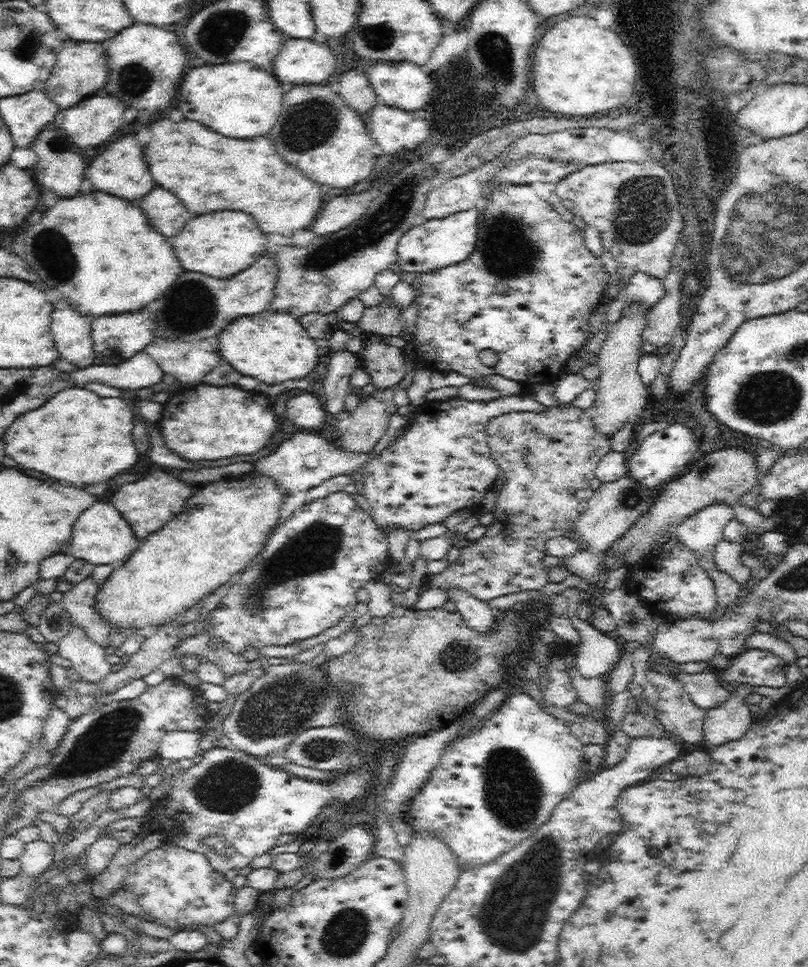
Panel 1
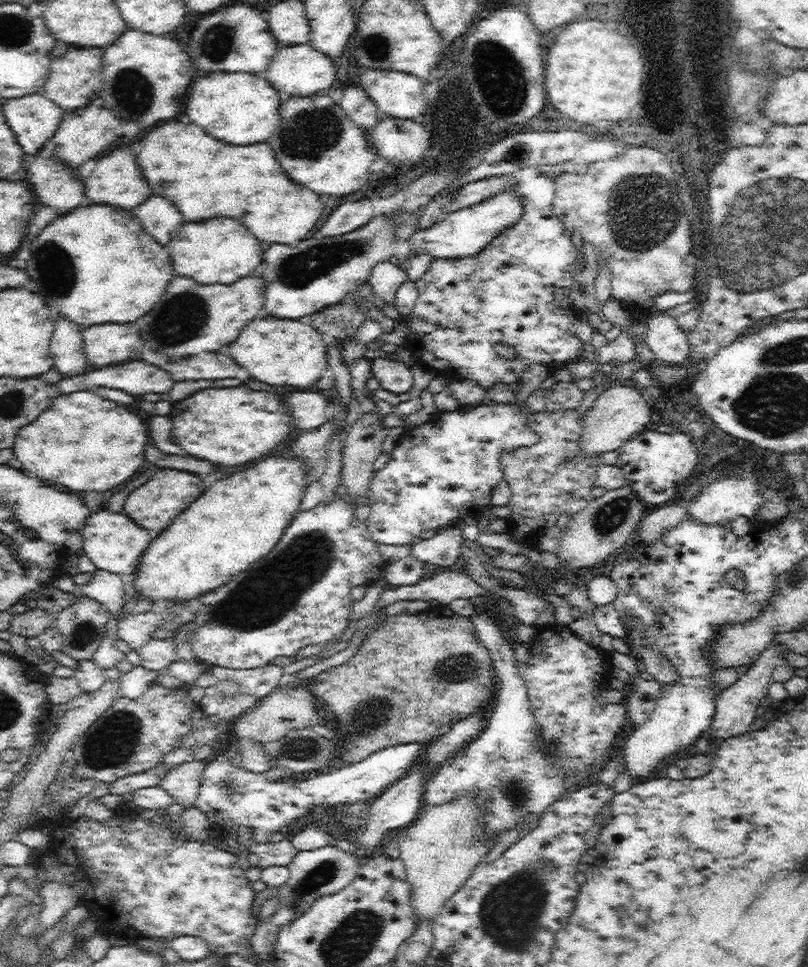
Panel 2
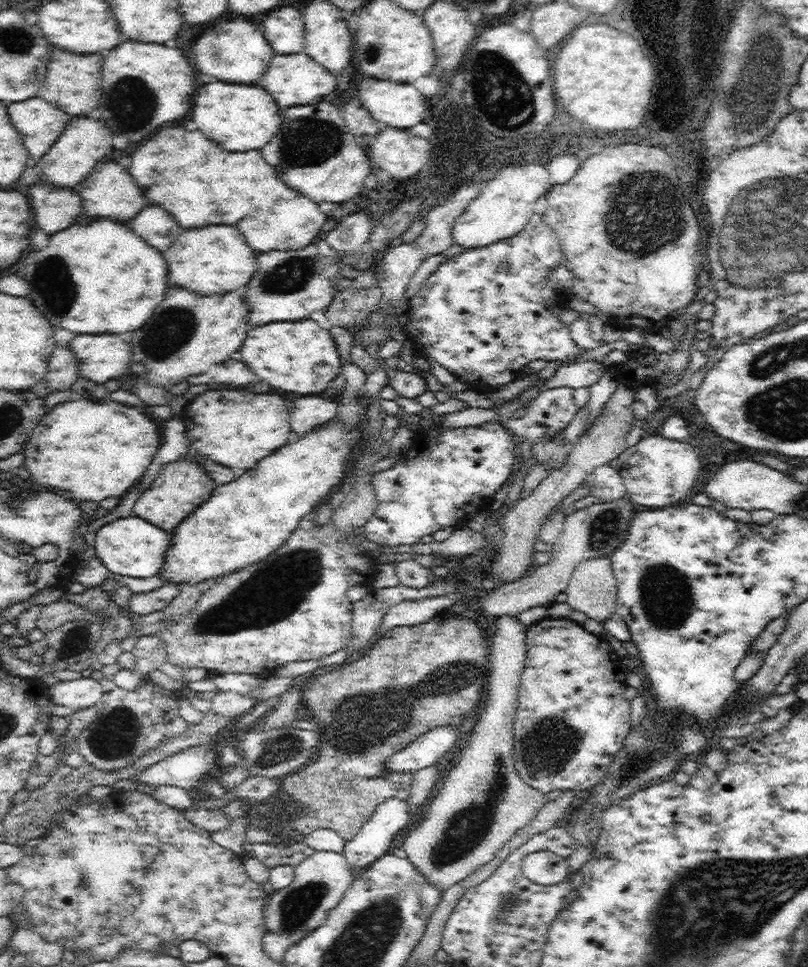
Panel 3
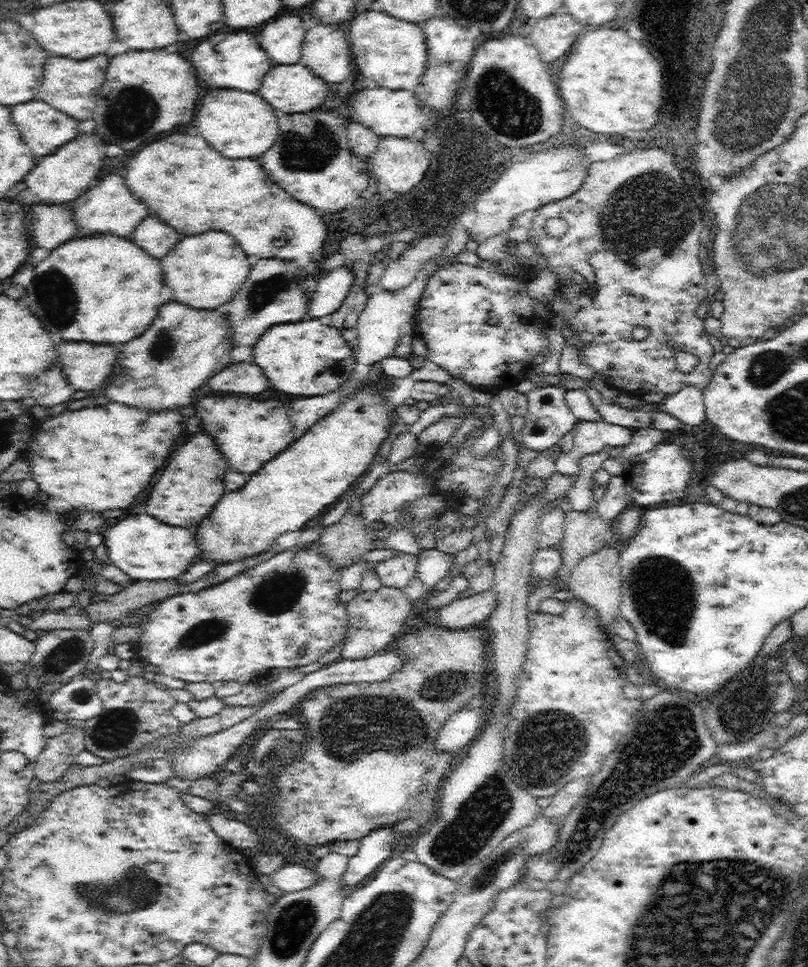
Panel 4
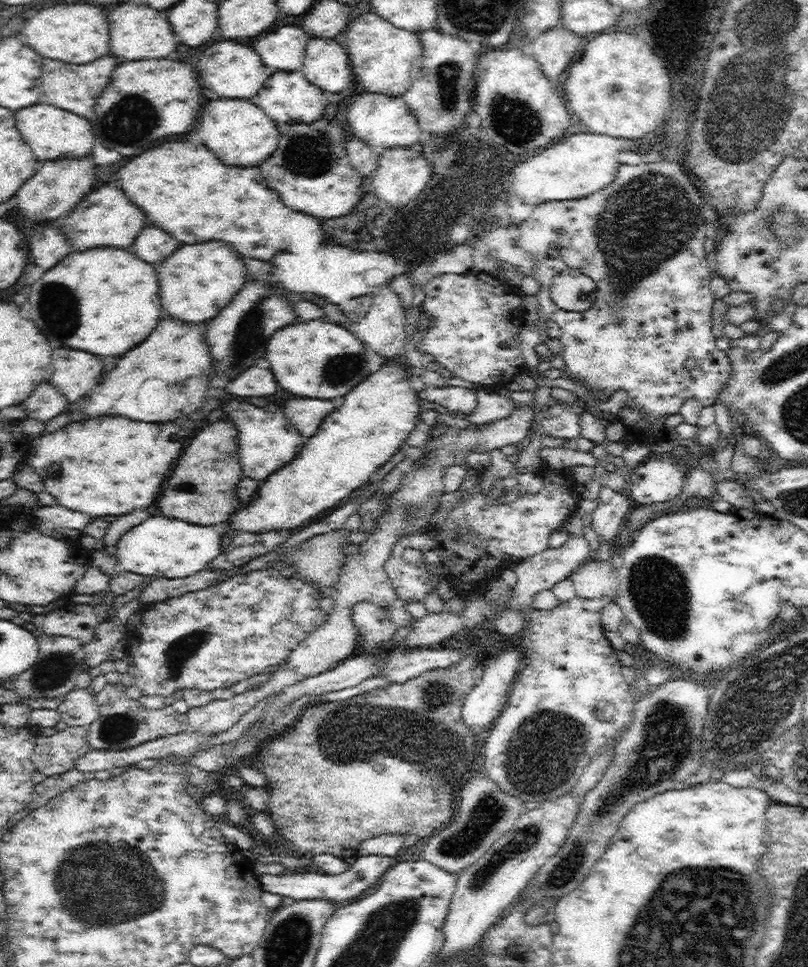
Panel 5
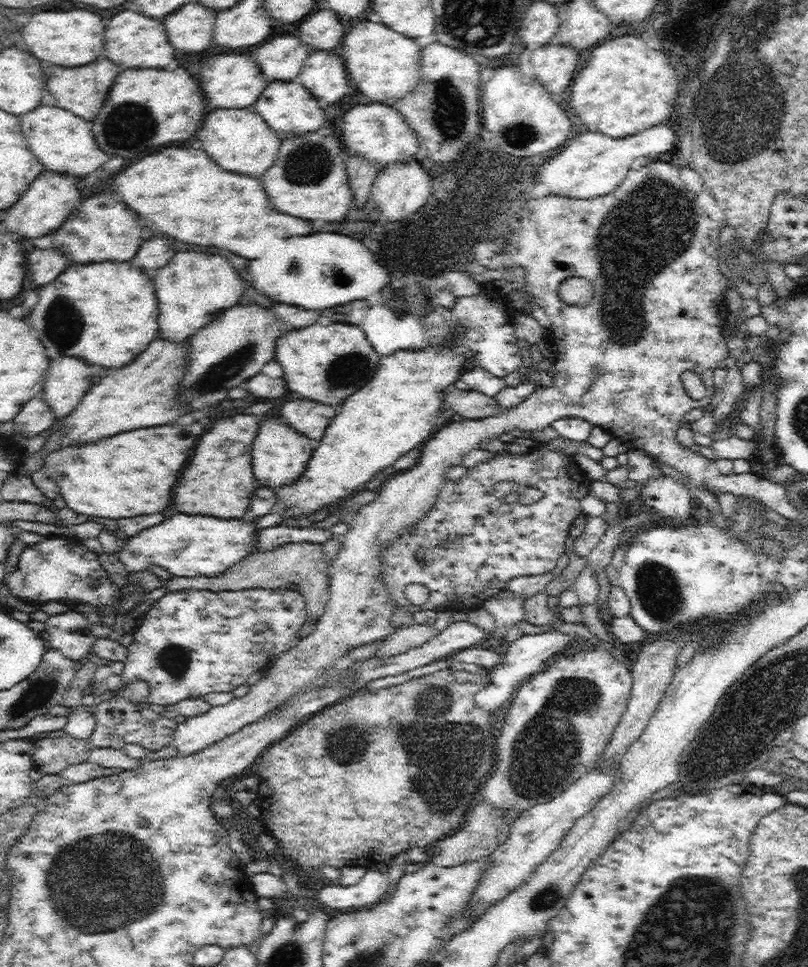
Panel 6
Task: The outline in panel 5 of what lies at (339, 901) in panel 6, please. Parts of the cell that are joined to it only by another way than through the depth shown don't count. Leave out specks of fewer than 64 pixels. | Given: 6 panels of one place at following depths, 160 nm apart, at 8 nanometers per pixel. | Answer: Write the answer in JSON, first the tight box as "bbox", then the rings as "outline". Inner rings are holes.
{"bbox":[259,854,393,904],"outline":[[[370,854],[358,856],[352,866],[349,866],[345,872],[340,874],[328,874],[324,872],[282,872],[278,875],[262,875],[259,881],[263,885],[263,890],[279,894],[283,898],[316,898],[324,897],[330,900],[342,900],[340,904],[349,902],[358,897],[361,893],[366,892],[375,885],[380,876],[384,874],[384,870],[388,870],[393,865],[393,861],[389,856],[382,854]]]}

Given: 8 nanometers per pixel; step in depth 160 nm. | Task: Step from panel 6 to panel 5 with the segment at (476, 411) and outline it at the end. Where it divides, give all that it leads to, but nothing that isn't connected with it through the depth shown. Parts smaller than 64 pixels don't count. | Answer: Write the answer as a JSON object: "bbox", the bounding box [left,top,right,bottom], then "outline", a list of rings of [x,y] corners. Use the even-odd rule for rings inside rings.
{"bbox":[416,386,477,412],"outline":[[[428,386],[416,392],[418,400],[436,402],[456,412],[472,412],[477,404],[477,396],[473,389],[458,386]]]}

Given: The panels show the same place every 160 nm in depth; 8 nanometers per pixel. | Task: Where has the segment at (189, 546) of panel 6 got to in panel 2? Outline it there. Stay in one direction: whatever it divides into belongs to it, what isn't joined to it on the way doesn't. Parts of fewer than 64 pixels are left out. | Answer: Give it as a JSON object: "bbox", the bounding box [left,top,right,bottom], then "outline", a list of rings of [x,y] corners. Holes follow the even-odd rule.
{"bbox":[81,510,153,576],"outline":[[[114,510],[94,512],[85,521],[81,533],[82,544],[84,545],[81,554],[88,556],[97,568],[108,570],[120,576],[133,572],[138,556],[148,547],[153,537],[141,526],[134,524],[123,512],[114,512]]]}

